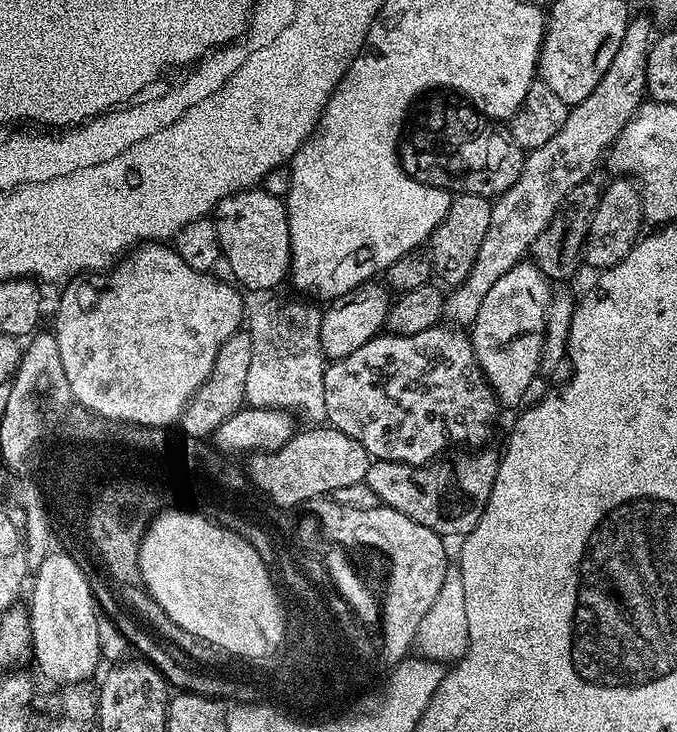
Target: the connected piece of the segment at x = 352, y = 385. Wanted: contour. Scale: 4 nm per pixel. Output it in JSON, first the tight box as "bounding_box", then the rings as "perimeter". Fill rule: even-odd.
{"bounding_box":[324,327,497,466],"perimeter":[[[444,327],[405,336],[381,334],[354,350],[354,354],[331,361],[324,369],[327,423],[354,438],[368,451],[369,457],[417,466],[433,463],[451,440],[472,444],[468,446],[487,445],[484,443],[488,440],[488,427],[496,420],[497,398],[478,366],[471,335],[455,327]]]}

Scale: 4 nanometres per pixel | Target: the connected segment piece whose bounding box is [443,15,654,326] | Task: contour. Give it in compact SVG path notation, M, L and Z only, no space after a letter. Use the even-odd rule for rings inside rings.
M633 15L629 19L626 38L622 38L622 46L618 46L618 54L614 54L610 70L602 82L594 86L594 94L569 107L566 122L562 122L562 130L558 130L558 134L554 134L546 146L531 149L525 155L524 169L518 182L514 182L510 190L495 197L490 226L486 226L486 238L482 238L482 246L478 246L478 258L474 258L474 266L464 281L447 293L443 315L448 320L457 320L452 322L460 326L471 326L476 321L478 309L494 282L498 282L506 270L521 263L529 255L534 238L538 238L538 234L542 234L542 230L546 230L546 226L557 219L566 194L591 177L588 175L602 164L626 122L630 122L630 118L640 109L646 96L644 67L654 39L653 21L645 16Z

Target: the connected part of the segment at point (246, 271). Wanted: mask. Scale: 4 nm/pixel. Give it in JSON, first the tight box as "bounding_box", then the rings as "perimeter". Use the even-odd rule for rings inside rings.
{"bounding_box":[214,187,292,292],"perimeter":[[[259,187],[247,192],[235,192],[217,206],[214,219],[223,259],[228,260],[231,279],[241,289],[264,292],[287,281],[292,266],[288,209],[279,196],[271,196]]]}

